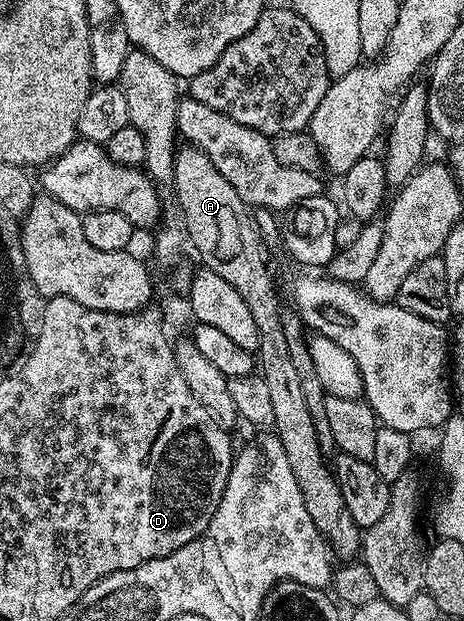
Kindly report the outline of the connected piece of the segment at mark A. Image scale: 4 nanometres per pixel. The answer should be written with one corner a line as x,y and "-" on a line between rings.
190,144
176,150
170,188
176,192
176,205
184,216
182,229
187,244
189,241
200,256
199,264
214,271
214,275
222,275
222,279
226,279
226,283
242,295
242,301
250,307
250,315
254,315
260,340
258,373
266,379
270,403
274,407
271,428
282,443
282,451
286,451
286,459
290,459
290,471
294,471
294,479
298,479
306,511
310,511
314,527
318,527
337,558
355,558
352,556
355,553
357,556
362,549
362,530
354,523
350,511
346,511
346,499
342,499
335,472
324,466
325,458
314,431
314,421
310,419
306,399
302,396
302,382
298,380
294,359
290,359
285,318
280,317
280,299
276,295
272,273
268,270
268,253
264,250
266,241
260,236
253,210
244,202
242,195
230,187
230,182
218,172
218,167
206,159
204,152

